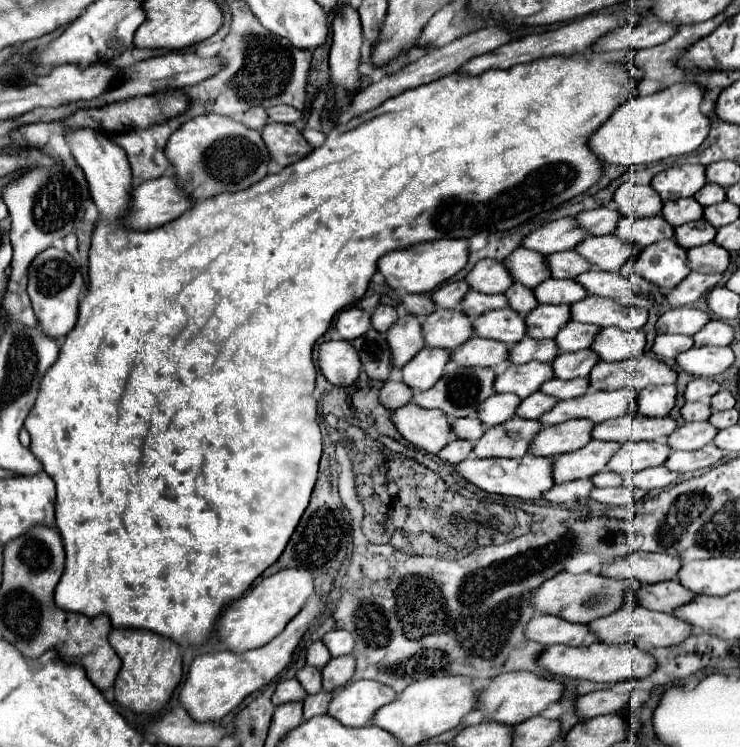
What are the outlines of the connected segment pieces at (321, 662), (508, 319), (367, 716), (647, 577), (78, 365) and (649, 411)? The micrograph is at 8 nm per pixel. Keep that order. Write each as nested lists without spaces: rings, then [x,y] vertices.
[[[315,641],[307,649],[307,665],[313,665],[315,669],[323,669],[329,661],[331,661],[331,655],[329,655],[327,647],[323,645],[323,641]]]
[[[513,309],[487,311],[473,321],[475,335],[515,345],[525,337],[525,319]]]
[[[351,681],[343,689],[339,689],[339,693],[335,693],[329,705],[329,715],[347,727],[367,727],[371,725],[375,711],[395,699],[397,699],[397,693],[389,689],[389,685],[381,685],[379,681]]]
[[[631,553],[611,561],[605,569],[605,577],[635,579],[639,583],[671,581],[681,569],[681,557],[669,557],[665,553]]]
[[[553,55],[513,65],[507,71],[489,69],[477,77],[453,73],[433,83],[407,89],[349,123],[333,127],[321,147],[285,167],[281,173],[267,175],[249,189],[197,201],[193,209],[179,219],[153,231],[133,231],[125,225],[133,191],[133,177],[125,151],[113,145],[105,133],[95,133],[93,129],[75,129],[67,133],[67,143],[85,173],[91,199],[97,205],[99,223],[91,235],[89,289],[79,305],[79,321],[67,335],[57,361],[45,373],[35,407],[25,419],[25,429],[31,435],[31,451],[55,481],[55,526],[67,553],[65,573],[55,587],[55,605],[63,611],[75,611],[87,617],[107,615],[115,629],[147,629],[175,643],[187,641],[189,645],[203,645],[211,637],[213,625],[225,605],[241,597],[251,583],[279,559],[309,505],[321,459],[317,401],[311,397],[315,387],[313,345],[327,333],[335,313],[363,297],[377,269],[377,259],[385,253],[407,249],[421,241],[467,239],[467,235],[483,231],[509,231],[533,215],[557,209],[559,203],[591,189],[603,175],[603,163],[589,149],[589,137],[611,117],[617,105],[637,97],[637,85],[639,79],[631,75],[623,63],[577,55]]]
[[[663,383],[663,385],[649,385],[645,391],[637,395],[637,413],[645,417],[665,417],[677,403],[677,385]]]

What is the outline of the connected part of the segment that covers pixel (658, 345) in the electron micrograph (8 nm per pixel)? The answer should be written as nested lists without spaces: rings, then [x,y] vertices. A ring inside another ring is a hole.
[[[657,335],[653,351],[663,359],[675,359],[677,353],[683,353],[685,349],[693,347],[693,337],[681,337],[681,335]]]

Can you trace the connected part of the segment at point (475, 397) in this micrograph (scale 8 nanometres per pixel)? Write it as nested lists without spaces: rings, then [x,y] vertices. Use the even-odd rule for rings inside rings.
[[[465,367],[465,369],[455,371],[453,375],[443,375],[431,389],[417,393],[413,397],[413,401],[425,409],[441,409],[449,419],[473,417],[473,415],[477,415],[477,405],[481,405],[481,401],[485,401],[487,397],[491,397],[495,393],[493,381],[495,381],[493,369]]]

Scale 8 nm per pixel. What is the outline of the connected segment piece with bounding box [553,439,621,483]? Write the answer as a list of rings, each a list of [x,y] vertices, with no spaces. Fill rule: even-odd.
[[[595,439],[573,453],[557,455],[553,465],[553,479],[555,483],[563,483],[563,481],[575,481],[575,479],[563,479],[563,477],[577,477],[577,479],[593,477],[607,469],[609,459],[619,449],[621,449],[621,443]]]

